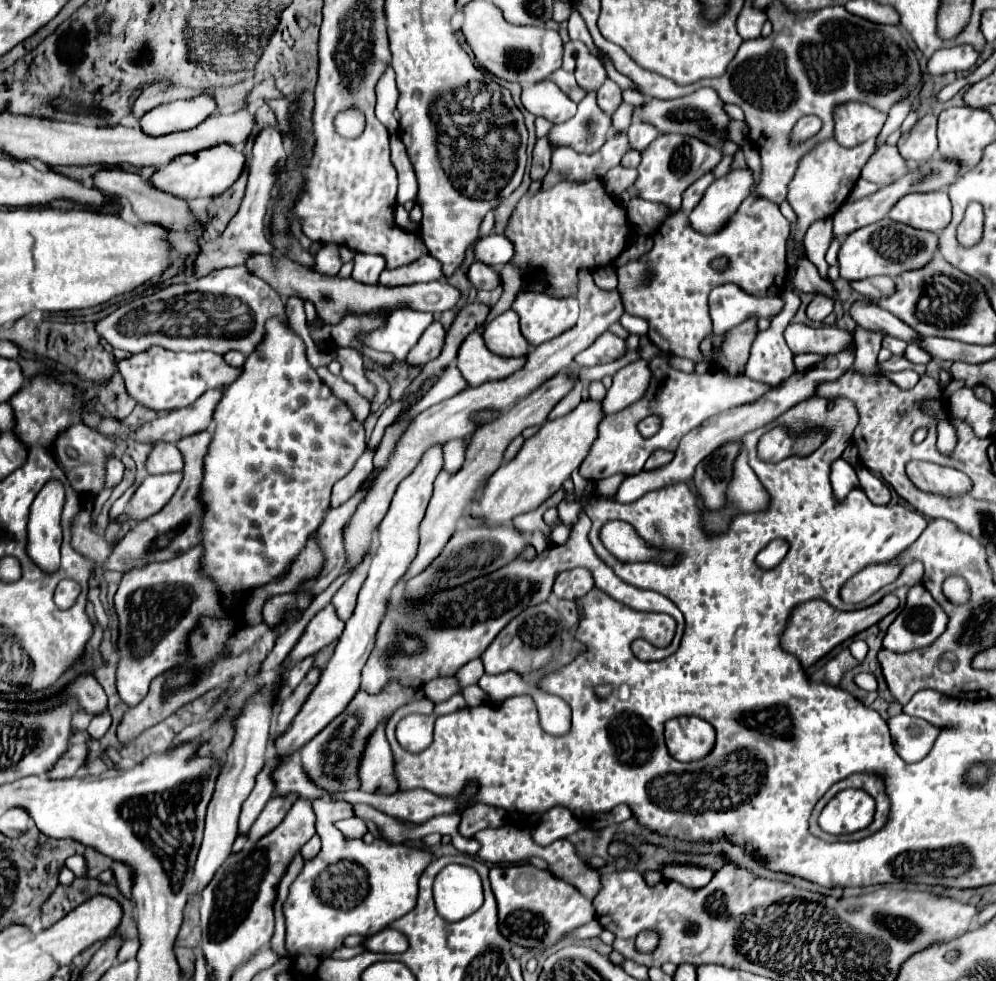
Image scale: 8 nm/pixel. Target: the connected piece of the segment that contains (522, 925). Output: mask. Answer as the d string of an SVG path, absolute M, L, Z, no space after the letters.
M531 864L493 866L489 880L499 906L499 930L511 942L523 948L547 950L565 934L595 920L595 908L573 884L553 876L549 870L539 870Z

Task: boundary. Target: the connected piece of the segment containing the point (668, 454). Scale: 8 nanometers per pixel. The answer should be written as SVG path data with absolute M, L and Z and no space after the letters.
M655 450L655 452L649 456L649 460L645 462L645 470L659 468L659 466L663 466L663 464L671 462L671 460L673 460L673 456L675 456L675 452L671 452L671 450Z

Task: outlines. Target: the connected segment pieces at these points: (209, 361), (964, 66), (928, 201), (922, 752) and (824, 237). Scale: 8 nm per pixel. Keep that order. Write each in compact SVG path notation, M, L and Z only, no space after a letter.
M151 346L131 358L119 360L117 368L125 380L127 394L149 410L177 410L193 404L203 392L219 386L229 386L237 376L239 368L227 366L221 354L199 350L199 352L173 352L161 346Z
M961 46L961 50L959 48L939 50L929 60L929 72L933 74L965 72L977 62L977 58L979 58L979 52L973 46Z
M945 190L925 194L913 192L891 208L889 218L919 230L939 232L951 222L951 202Z
M899 714L887 724L893 736L895 750L905 762L919 762L921 758L925 758L939 736L939 728L923 718L913 718L907 714Z
M831 216L815 220L809 226L809 230L807 230L805 238L803 238L803 246L805 246L807 258L811 258L811 262L817 266L817 270L819 270L819 274L823 278L827 278L827 270L829 270L829 264L825 262L825 252L827 252L831 240L833 240Z

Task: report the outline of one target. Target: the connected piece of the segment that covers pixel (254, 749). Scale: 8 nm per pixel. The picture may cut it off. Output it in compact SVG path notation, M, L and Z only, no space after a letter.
M257 696L247 702L243 716L239 716L239 720L235 724L237 726L235 740L227 752L227 762L215 782L215 794L207 806L205 836L203 836L203 844L201 844L201 850L197 856L197 864L195 864L195 878L199 882L195 892L201 892L207 886L207 882L211 882L211 878L215 876L215 870L231 854L231 846L237 838L237 820L239 820L241 804L251 794L251 790L255 786L255 774L259 774L259 770L265 766L265 760L267 760L267 746L269 746L269 738L271 738L269 736L271 720L273 720L271 696L269 698Z

